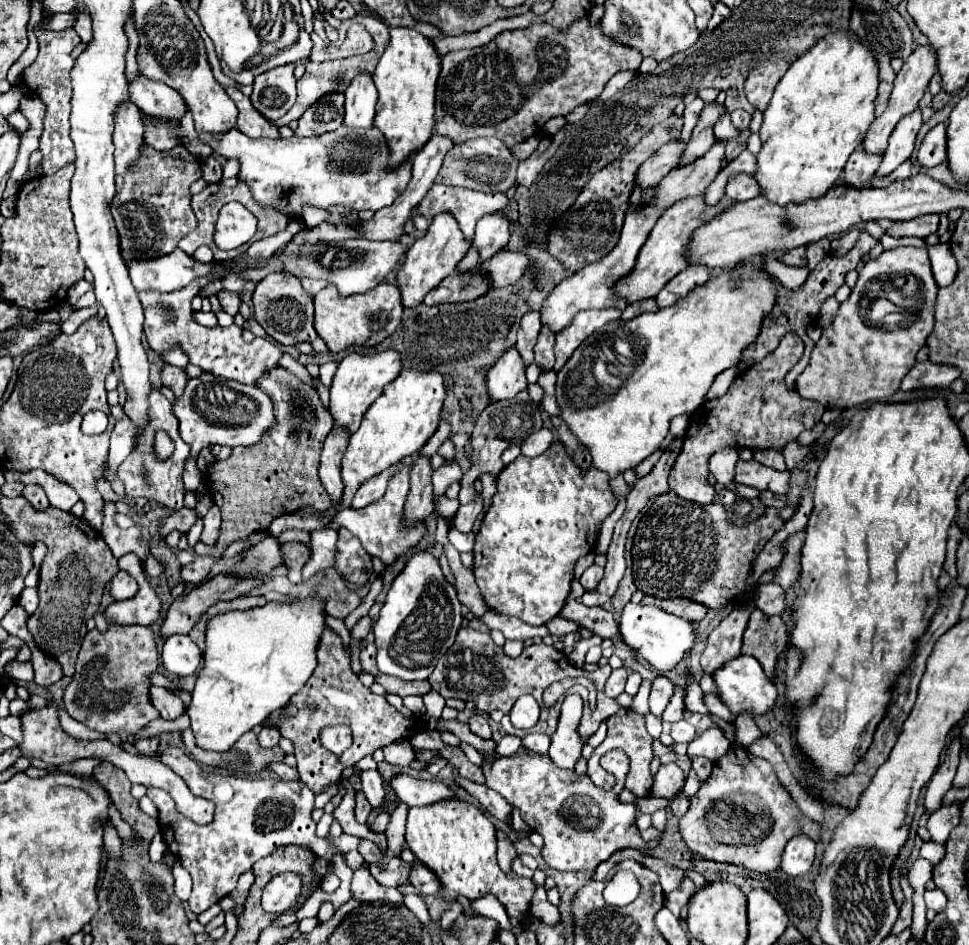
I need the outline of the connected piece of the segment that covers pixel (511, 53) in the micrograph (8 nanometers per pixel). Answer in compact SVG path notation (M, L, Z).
M584 16L582 20L574 22L570 26L568 32L560 32L556 28L552 28L550 24L534 24L526 30L514 30L514 32L502 32L498 34L492 42L484 44L484 46L478 46L478 48L472 48L472 50L456 50L456 52L448 52L444 58L442 58L442 70L440 70L440 76L438 76L438 86L436 86L436 114L434 114L434 120L436 120L436 126L434 126L434 132L440 134L440 136L446 136L446 138L452 138L452 142L464 142L464 140L470 140L470 138L480 138L480 136L494 136L498 140L502 140L508 148L518 144L518 142L524 142L526 138L534 136L546 120L554 118L554 116L568 116L576 106L580 104L586 104L590 100L596 100L606 82L616 74L616 72L622 72L622 70L638 70L642 62L642 56L640 52L636 50L628 50L628 46L620 46L608 38L604 38L602 30L600 30L600 24L598 26L590 26L588 24L588 16Z

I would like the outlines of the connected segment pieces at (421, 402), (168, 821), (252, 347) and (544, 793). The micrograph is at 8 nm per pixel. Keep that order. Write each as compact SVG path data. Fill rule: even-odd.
M404 370L384 386L382 394L376 402L364 412L362 424L358 432L350 436L348 448L342 456L342 480L344 480L344 498L342 506L348 508L354 492L372 476L380 474L382 470L398 464L402 458L416 454L428 442L428 438L436 432L440 422L440 410L444 404L446 388L444 378L432 372L418 372L418 370Z
M182 748L162 750L160 760L170 766L178 776L184 778L194 796L202 796L216 804L214 820L206 826L194 824L176 812L174 800L168 792L158 788L148 788L146 796L156 804L160 812L160 832L168 844L168 850L182 862L182 866L192 874L194 886L188 900L190 910L198 916L208 910L212 904L218 904L236 888L240 874L252 868L252 864L282 844L310 846L318 856L332 858L338 850L316 836L316 824L312 820L314 810L314 792L300 780L284 782L272 778L236 778L204 772L196 766L194 760L186 756Z
M216 264L213 266L211 272L199 278L180 290L174 290L174 292L157 294L156 291L142 291L138 292L139 299L144 308L145 320L144 320L144 333L146 340L150 344L150 348L154 352L166 352L166 350L172 350L176 344L182 348L182 352L188 356L188 362L202 368L204 372L210 372L218 378L226 378L226 380L236 380L236 382L242 382L242 384L254 384L256 378L260 378L260 374L268 372L272 366L278 366L278 360L282 356L282 350L264 340L264 338L256 338L254 342L244 342L242 340L242 330L238 326L230 326L230 328L222 328L222 326L214 326L214 328L208 328L208 326L200 326L194 322L192 318L192 310L190 310L190 298L194 298L198 295L199 290L214 282L217 279L223 277L222 268ZM160 300L168 302L174 312L176 312L176 322L174 324L168 324L162 314L160 314Z
M520 746L514 756L500 756L492 764L484 762L482 770L486 776L484 784L508 798L508 802L520 810L530 830L536 830L544 838L542 858L546 864L568 872L594 870L616 850L646 846L636 828L636 804L618 800L628 774L628 756L622 750L610 750L602 756L600 764L616 776L616 786L610 792L594 786L588 776L576 778L574 770L560 770L548 754L536 754L524 746Z

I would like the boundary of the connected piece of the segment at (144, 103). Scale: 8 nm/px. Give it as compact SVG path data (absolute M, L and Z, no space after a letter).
M138 74L134 80L128 82L130 100L152 116L172 116L180 120L186 112L186 104L182 102L180 94L166 86L164 82L148 80L142 74Z

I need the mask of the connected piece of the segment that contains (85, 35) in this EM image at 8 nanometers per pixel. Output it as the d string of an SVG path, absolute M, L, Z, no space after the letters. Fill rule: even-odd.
M74 10L72 14L76 14L74 30L82 38L82 42L90 42L92 40L92 20L90 20L90 16L84 14L84 12L78 12L78 10Z

